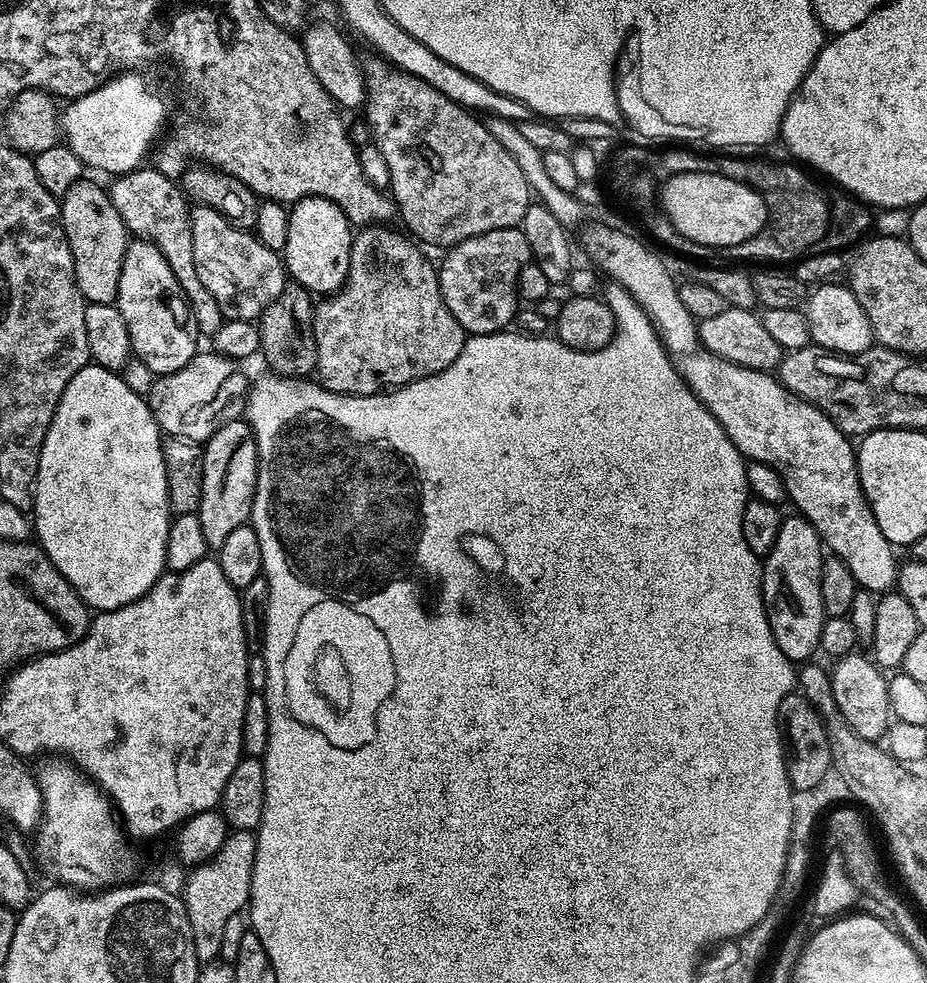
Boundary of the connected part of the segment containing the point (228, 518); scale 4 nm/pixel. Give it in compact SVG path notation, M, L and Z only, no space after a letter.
M241 418L231 420L229 424L221 424L217 432L203 445L203 449L204 465L198 515L209 549L218 550L233 530L238 530L238 526L251 521L258 470L256 439L247 419Z

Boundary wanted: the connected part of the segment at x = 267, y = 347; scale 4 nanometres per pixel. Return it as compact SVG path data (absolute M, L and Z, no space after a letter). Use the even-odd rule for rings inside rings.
M295 282L285 283L282 294L266 306L260 315L258 327L260 332L260 349L271 371L279 376L308 378L316 371L318 346L314 342L314 296L307 288Z

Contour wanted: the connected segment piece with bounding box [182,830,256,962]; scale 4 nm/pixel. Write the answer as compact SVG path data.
M229 831L226 842L214 858L204 864L195 865L184 884L182 899L190 926L194 934L196 958L201 962L212 962L222 950L222 933L226 930L229 918L241 915L248 907L250 882L252 881L252 863L256 853L255 832Z

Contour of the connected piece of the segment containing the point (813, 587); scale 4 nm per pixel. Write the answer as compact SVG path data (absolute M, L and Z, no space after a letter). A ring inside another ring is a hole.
M799 514L791 515L781 519L778 542L762 560L764 609L778 650L790 661L808 662L818 652L826 619L822 606L822 562L826 549L809 520Z

